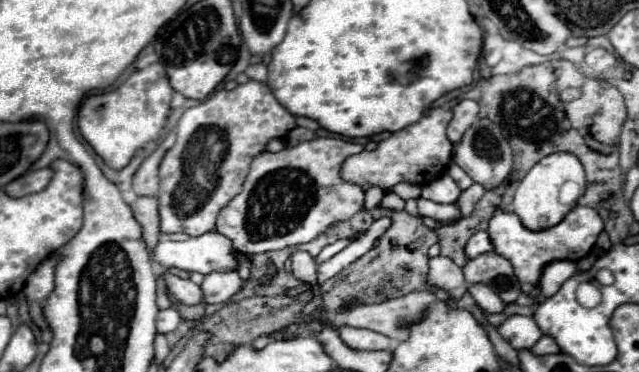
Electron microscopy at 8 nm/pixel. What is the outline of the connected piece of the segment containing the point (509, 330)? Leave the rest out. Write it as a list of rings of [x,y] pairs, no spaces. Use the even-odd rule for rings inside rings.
[[[511,316],[497,330],[515,350],[533,348],[533,344],[543,336],[541,328],[531,316]]]

